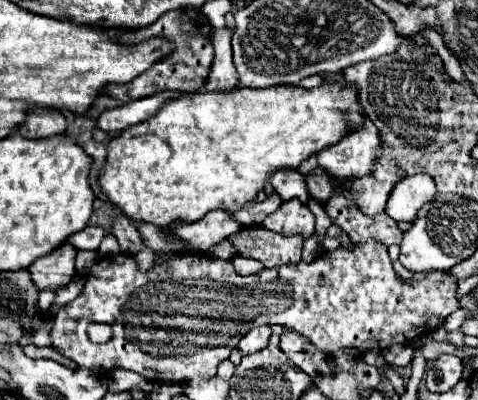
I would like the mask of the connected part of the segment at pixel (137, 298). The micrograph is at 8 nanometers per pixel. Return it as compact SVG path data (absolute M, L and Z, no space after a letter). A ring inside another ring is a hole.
M368 240L364 244L354 244L352 250L348 248L338 248L334 252L322 252L318 258L314 258L312 262L298 262L298 264L288 264L288 266L278 266L278 268L264 268L262 272L258 274L252 274L252 276L240 276L236 274L234 266L230 260L216 260L208 254L202 254L202 252L186 252L182 256L156 256L154 258L154 266L150 272L138 272L138 264L134 260L134 256L126 256L126 254L118 254L118 256L112 256L112 258L100 258L90 274L88 274L88 280L86 280L86 286L82 290L82 294L72 300L70 304L62 306L58 312L56 312L56 318L54 318L54 326L52 326L52 332L50 332L50 338L52 338L52 348L56 348L62 356L70 358L72 362L76 362L78 366L82 368L88 368L88 370L96 370L96 372L110 372L114 368L124 368L124 370L132 370L136 374L142 374L144 378L148 380L158 380L158 382L182 382L184 378L212 378L216 376L216 368L222 360L226 360L230 356L230 350L238 344L240 336L244 336L250 328L254 326L284 326L288 330L294 330L298 334L302 334L310 344L314 344L318 350L322 352L334 352L336 348L356 348L358 352L368 352L368 350L384 350L384 348L390 348L394 344L402 344L402 342L410 342L414 340L416 336L422 336L422 334L428 334L432 332L434 328L438 326L426 326L430 324L432 320L436 320L438 324L442 324L446 320L446 316L450 316L456 308L458 308L458 300L456 300L456 278L446 274L446 272L428 272L428 274L414 274L410 282L406 280L398 280L394 268L392 268L392 260L388 254L382 254L382 244L376 242L376 240ZM92 322L104 322L104 324L110 324L114 334L112 338L106 342L106 344L92 344L88 340L88 334L86 334L86 326L92 324Z

